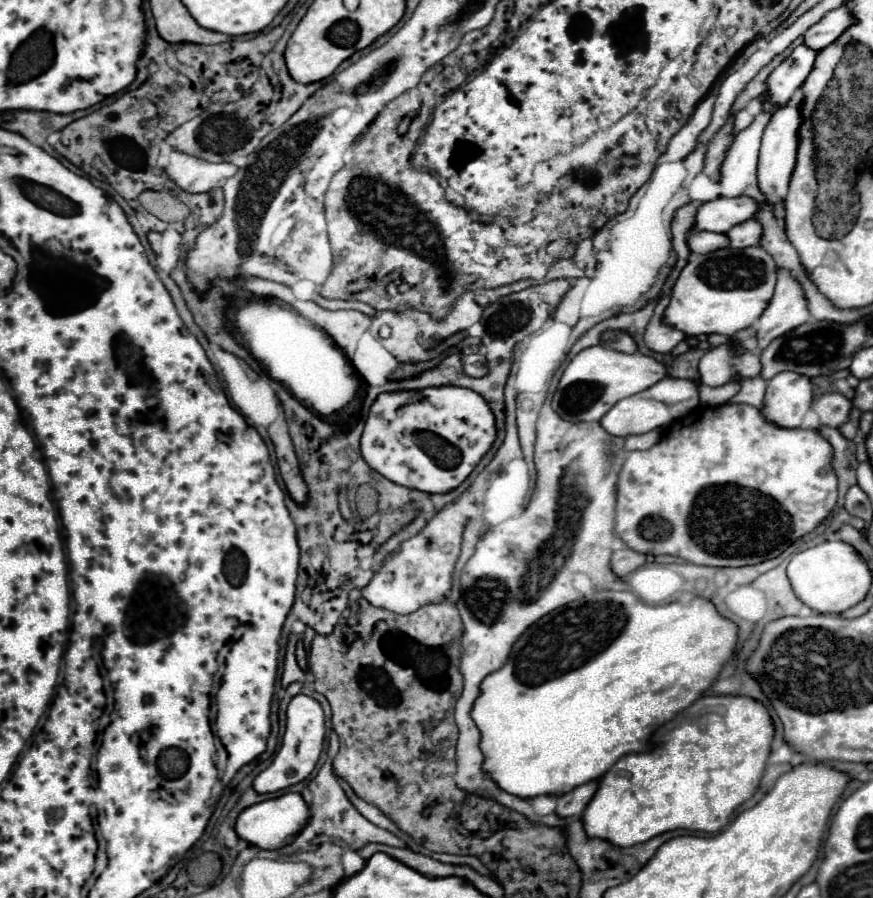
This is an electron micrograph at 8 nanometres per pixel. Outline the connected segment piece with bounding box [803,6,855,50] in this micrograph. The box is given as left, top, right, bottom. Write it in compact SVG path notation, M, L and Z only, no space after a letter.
M839 6L837 10L827 12L811 28L807 28L807 32L803 34L803 44L811 50L821 50L835 42L851 24L855 24L855 18L847 10L847 6Z

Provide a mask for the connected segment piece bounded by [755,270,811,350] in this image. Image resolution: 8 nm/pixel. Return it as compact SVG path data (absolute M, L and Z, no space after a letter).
M779 270L775 294L763 316L759 316L755 322L759 348L767 348L771 340L783 336L783 332L791 332L791 328L805 324L809 318L811 314L807 310L803 288L795 278L791 278L787 270Z

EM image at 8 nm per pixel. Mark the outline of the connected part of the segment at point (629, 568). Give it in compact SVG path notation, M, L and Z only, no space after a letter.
M629 548L617 550L617 552L611 556L611 570L613 570L613 574L617 574L617 576L627 576L627 574L631 574L633 570L641 568L643 564L645 564L645 554L635 552L635 550L629 550Z

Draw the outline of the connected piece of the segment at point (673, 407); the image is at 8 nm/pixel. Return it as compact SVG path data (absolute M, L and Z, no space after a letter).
M663 378L657 384L653 384L651 388L633 394L629 398L619 400L601 420L601 428L611 434L611 436L631 436L631 434L643 434L655 428L661 428L665 424L669 424L671 420L679 420L685 414L689 414L691 410L695 410L699 406L699 388L693 380L681 380L681 378Z

